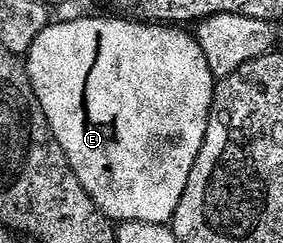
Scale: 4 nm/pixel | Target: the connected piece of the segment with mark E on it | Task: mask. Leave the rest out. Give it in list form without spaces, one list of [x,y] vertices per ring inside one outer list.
[[[77,18],[74,22],[57,22],[45,26],[39,36],[35,36],[35,44],[31,44],[27,55],[27,73],[29,83],[43,108],[53,129],[53,137],[63,148],[69,166],[75,172],[83,188],[91,196],[98,210],[114,223],[146,222],[156,226],[166,225],[179,208],[179,200],[183,200],[183,192],[187,188],[187,180],[191,180],[191,168],[195,168],[195,160],[203,148],[203,140],[207,136],[209,113],[213,107],[213,91],[215,79],[207,64],[207,56],[197,43],[196,37],[189,34],[188,29],[174,28],[169,24],[144,24],[128,22],[125,18]]]

